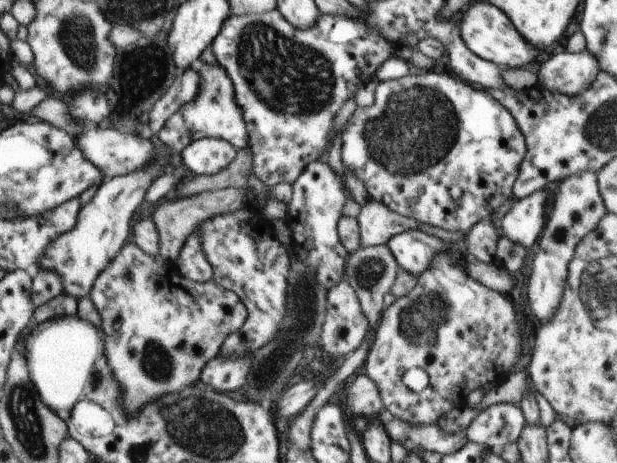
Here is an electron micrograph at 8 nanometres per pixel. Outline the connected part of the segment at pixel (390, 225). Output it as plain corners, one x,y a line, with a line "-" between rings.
367,199
360,206
358,221
360,247
385,245
387,240
404,231
418,229
418,222
412,217
389,209
382,201

